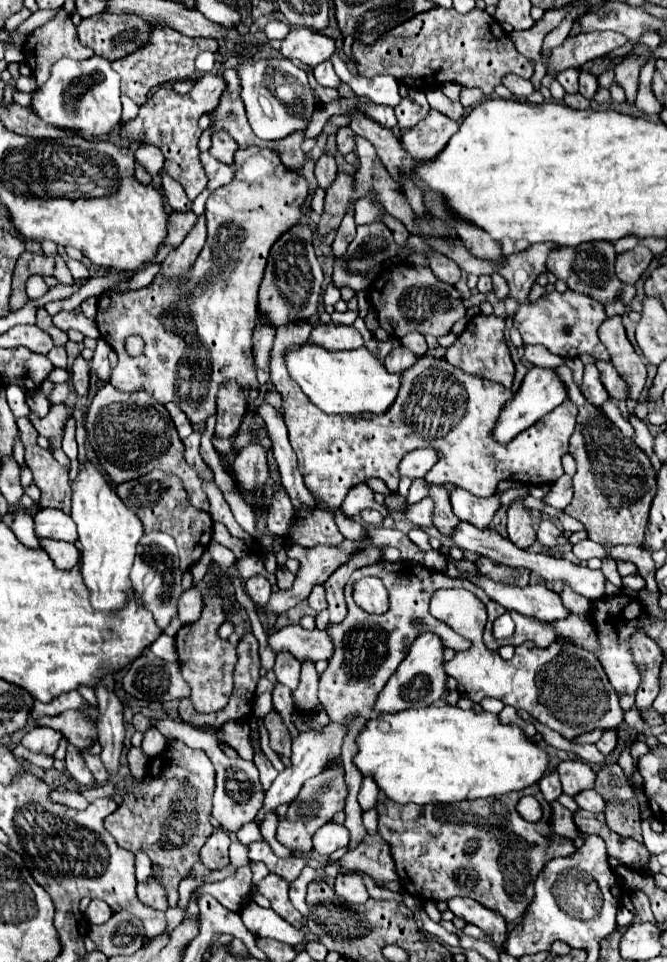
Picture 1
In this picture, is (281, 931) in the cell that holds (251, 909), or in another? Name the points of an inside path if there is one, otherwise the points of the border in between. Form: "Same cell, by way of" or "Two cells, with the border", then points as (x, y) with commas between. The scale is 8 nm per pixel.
Same cell, by way of (267, 915)

